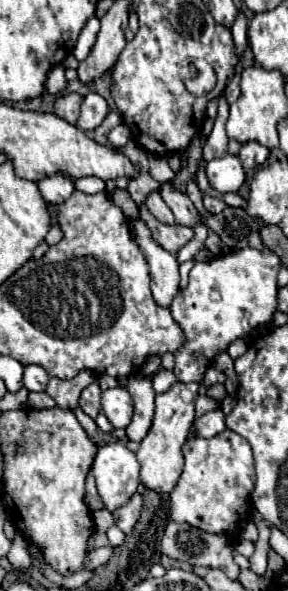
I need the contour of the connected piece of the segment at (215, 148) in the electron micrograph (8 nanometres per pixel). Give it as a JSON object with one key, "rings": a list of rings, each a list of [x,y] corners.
{"rings":[[[221,96],[215,126],[213,126],[213,130],[207,136],[207,142],[203,146],[203,162],[209,162],[211,158],[219,158],[219,156],[227,154],[227,134],[225,134],[227,116],[229,116],[229,104],[227,104],[225,96]]]}

